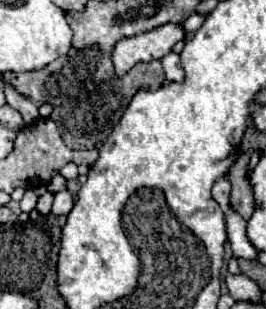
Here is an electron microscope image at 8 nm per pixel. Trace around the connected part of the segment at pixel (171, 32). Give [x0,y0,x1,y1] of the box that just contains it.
[112,22,186,76]

